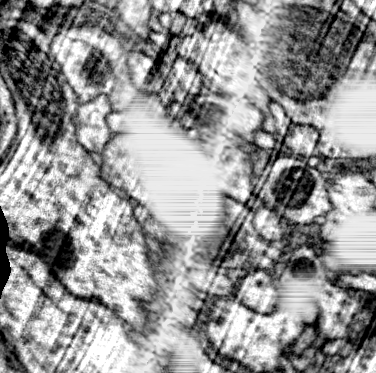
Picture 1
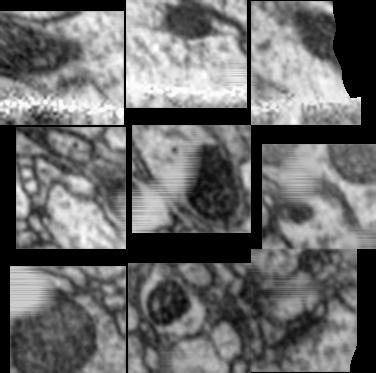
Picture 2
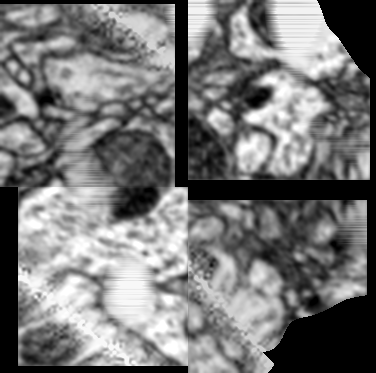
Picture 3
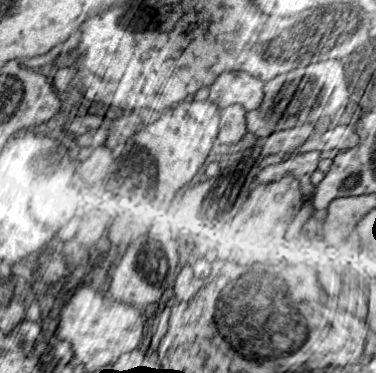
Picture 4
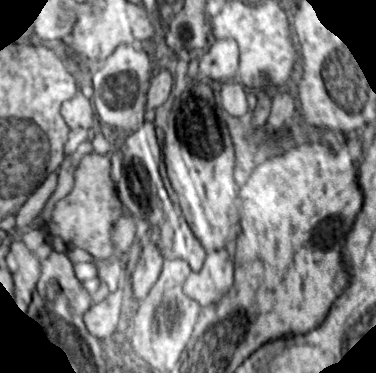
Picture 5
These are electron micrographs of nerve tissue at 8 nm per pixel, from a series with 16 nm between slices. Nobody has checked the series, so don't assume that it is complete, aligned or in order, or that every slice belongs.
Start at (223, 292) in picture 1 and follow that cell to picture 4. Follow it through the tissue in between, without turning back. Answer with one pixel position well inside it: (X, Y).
(91, 171)

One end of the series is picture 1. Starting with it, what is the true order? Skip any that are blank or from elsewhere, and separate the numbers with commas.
1, 5, 2, 3, 4

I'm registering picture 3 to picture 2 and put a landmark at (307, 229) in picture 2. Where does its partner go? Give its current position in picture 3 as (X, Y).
(271, 107)

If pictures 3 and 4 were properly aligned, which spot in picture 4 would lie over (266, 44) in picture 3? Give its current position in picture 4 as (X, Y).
(18, 113)

